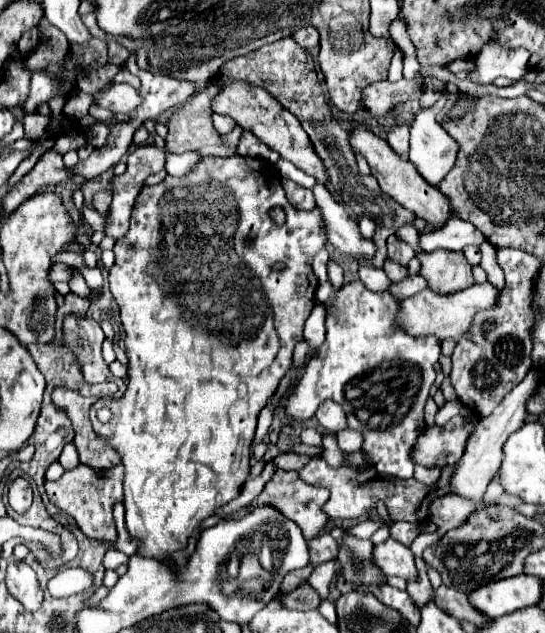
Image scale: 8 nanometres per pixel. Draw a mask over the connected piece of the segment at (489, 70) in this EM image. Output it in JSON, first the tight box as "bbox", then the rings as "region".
{"bbox":[469,41,529,83],"region":[[[491,41],[483,47],[483,51],[475,59],[475,71],[469,73],[469,79],[479,83],[491,83],[497,77],[505,77],[509,81],[523,79],[529,69],[529,51],[527,49],[505,49],[499,43]]]}

